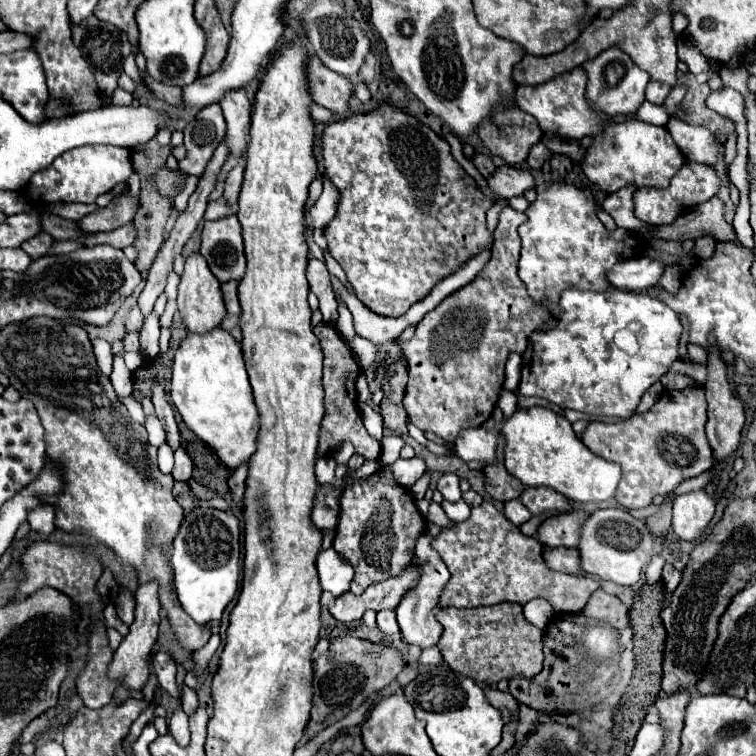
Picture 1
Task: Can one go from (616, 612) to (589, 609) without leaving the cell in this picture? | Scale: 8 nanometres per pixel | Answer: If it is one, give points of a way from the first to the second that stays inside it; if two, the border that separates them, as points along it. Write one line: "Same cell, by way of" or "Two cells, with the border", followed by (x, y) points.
Same cell, by way of (603, 612)

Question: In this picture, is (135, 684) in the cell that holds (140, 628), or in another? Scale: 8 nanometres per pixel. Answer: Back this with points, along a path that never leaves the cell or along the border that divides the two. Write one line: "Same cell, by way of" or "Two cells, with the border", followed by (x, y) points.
Same cell, by way of (135, 656)

